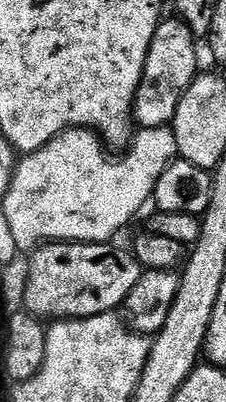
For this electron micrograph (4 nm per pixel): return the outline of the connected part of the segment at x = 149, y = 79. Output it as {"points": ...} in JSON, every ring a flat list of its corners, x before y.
{"points":[[160,19,157,34,153,34,153,42,145,58,141,82,135,91,133,120,140,129,168,127,174,115,177,114,177,106,181,102,182,95,185,94,186,88,194,82,201,68,199,67,199,56,195,53,197,38,187,29,182,19,167,19]]}

